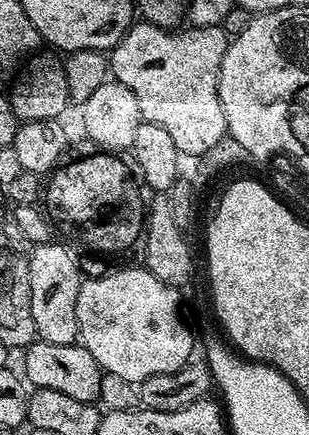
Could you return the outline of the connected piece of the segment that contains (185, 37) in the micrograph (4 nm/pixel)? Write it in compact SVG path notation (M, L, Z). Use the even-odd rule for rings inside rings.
M139 20L131 25L120 43L116 43L116 47L109 50L110 73L113 80L124 83L124 87L128 87L132 95L136 95L143 121L156 123L156 127L164 127L164 131L168 131L168 136L172 138L172 143L176 143L179 154L186 156L187 153L191 159L197 159L204 151L208 151L208 147L220 143L220 139L227 136L218 76L220 63L230 43L231 38L226 35L221 25L209 25L199 29L186 27L181 31L171 31L156 27L150 21Z

